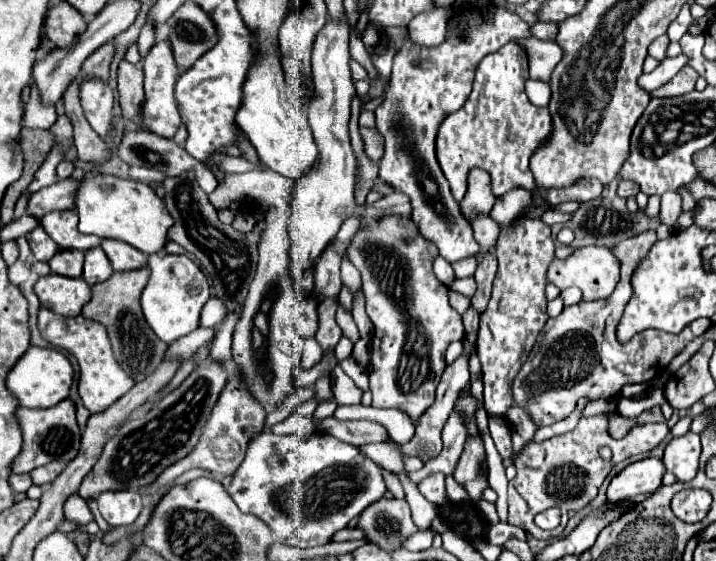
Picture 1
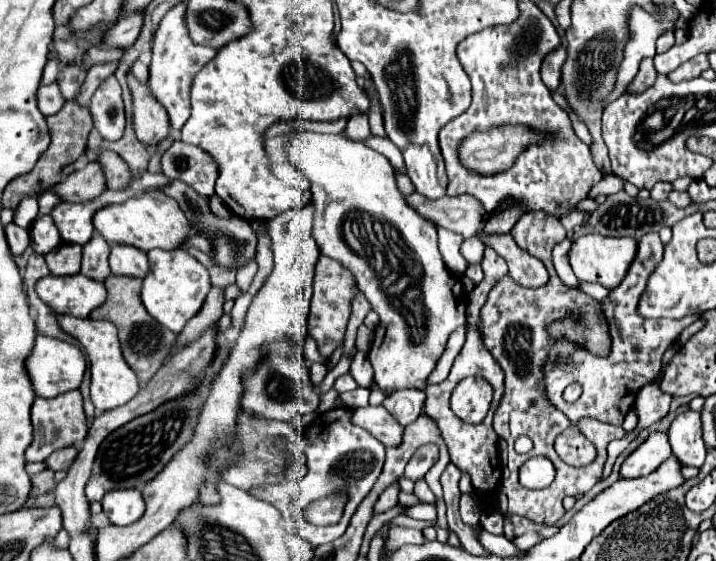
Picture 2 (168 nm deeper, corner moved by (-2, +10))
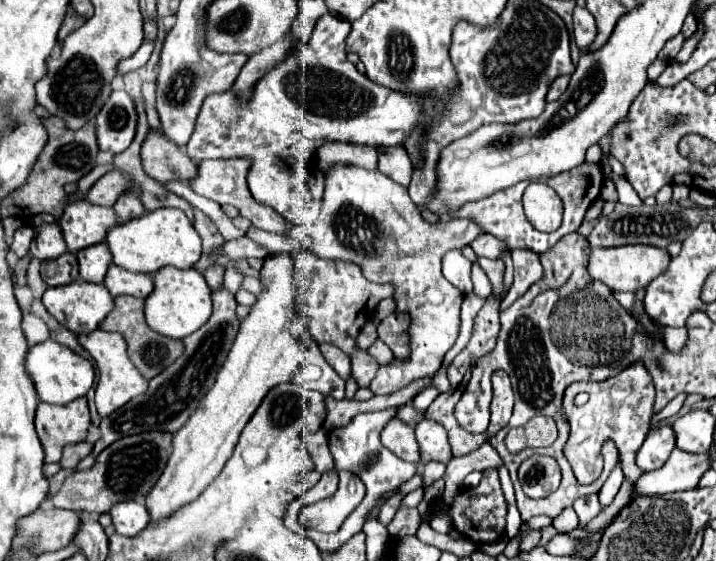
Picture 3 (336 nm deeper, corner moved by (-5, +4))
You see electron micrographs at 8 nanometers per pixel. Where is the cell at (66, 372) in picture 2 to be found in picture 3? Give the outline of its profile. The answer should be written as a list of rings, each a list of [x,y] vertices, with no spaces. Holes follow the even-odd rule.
[[[45,340],[29,348],[27,372],[33,378],[39,400],[49,404],[67,404],[75,398],[85,396],[93,386],[93,378],[95,378],[95,370],[87,358],[75,354],[71,348],[63,344],[57,344],[55,340]]]

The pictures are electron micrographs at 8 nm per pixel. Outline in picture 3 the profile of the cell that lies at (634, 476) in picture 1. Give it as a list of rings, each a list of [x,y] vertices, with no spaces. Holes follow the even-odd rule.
[[[669,426],[655,428],[655,430],[651,430],[647,434],[645,442],[641,444],[641,448],[637,452],[637,466],[643,472],[657,470],[667,462],[667,458],[673,452],[673,448],[675,448],[673,430]]]

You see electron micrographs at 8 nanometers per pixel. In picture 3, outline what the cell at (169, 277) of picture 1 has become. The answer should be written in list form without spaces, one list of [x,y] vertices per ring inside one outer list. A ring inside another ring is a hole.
[[[161,268],[153,276],[155,288],[151,296],[145,300],[145,318],[151,330],[169,336],[169,338],[185,338],[199,330],[211,316],[211,290],[205,278],[195,270],[181,270],[181,268]]]

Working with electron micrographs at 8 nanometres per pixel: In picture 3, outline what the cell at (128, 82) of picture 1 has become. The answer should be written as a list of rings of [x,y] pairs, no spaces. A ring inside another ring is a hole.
[[[149,130],[141,146],[141,162],[145,172],[157,182],[189,180],[195,176],[195,162],[183,154],[183,148],[175,146],[173,140],[165,138],[163,130]]]

